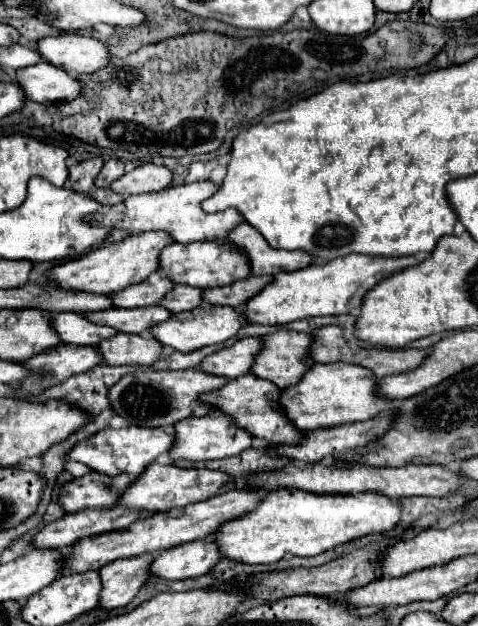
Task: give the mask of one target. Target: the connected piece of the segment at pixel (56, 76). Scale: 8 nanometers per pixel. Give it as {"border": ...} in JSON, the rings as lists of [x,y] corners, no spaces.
{"border":[[[47,61],[17,69],[17,85],[21,85],[25,97],[35,103],[71,101],[81,95],[79,81]]]}

